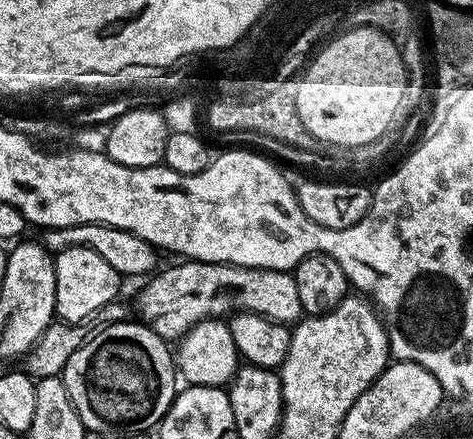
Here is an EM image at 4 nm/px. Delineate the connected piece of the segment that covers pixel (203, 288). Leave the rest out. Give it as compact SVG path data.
M226 262L176 263L168 270L152 273L139 290L138 317L164 340L178 340L208 318L223 320L233 314L260 314L270 322L295 324L304 317L294 273L229 266Z

